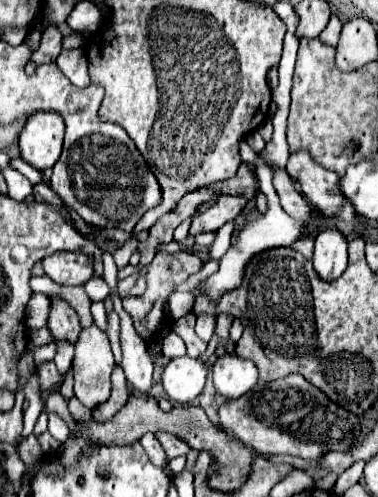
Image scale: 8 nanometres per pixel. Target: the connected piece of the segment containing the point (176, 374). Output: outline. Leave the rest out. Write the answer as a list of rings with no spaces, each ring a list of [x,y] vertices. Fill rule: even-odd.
[[[189,356],[173,358],[161,374],[161,386],[169,400],[189,404],[201,394],[205,386],[205,376],[207,364],[203,364],[201,360]]]

